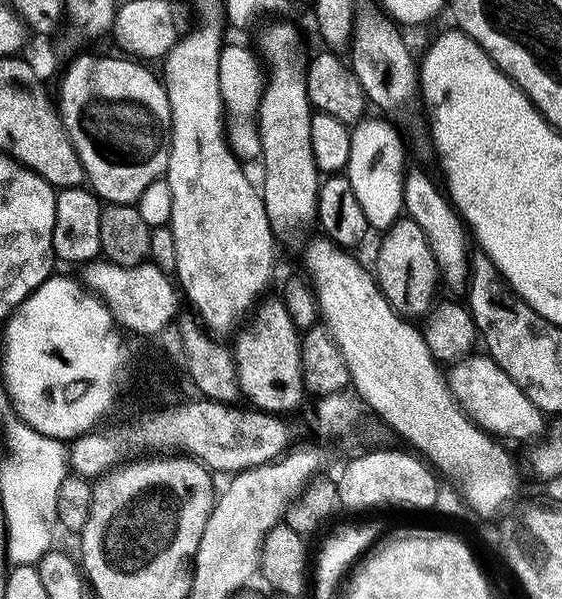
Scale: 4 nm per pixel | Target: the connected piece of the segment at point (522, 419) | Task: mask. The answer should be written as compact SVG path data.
M487 356L465 358L463 362L455 363L451 370L450 385L453 396L456 397L457 404L464 409L465 414L481 430L493 436L509 434L516 442L533 441L532 443L535 443L545 433L545 414L536 407L534 400L526 396L524 389L516 384L493 358Z

